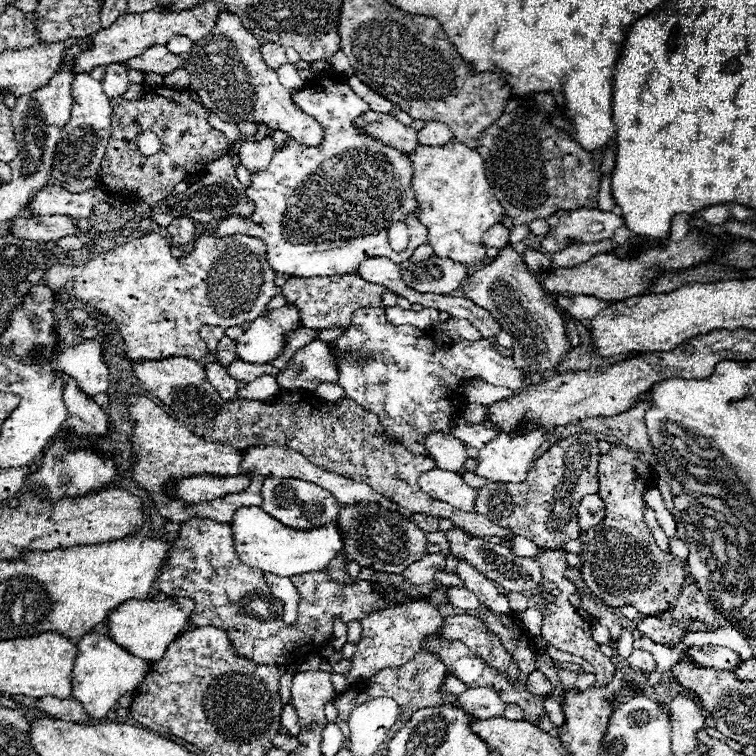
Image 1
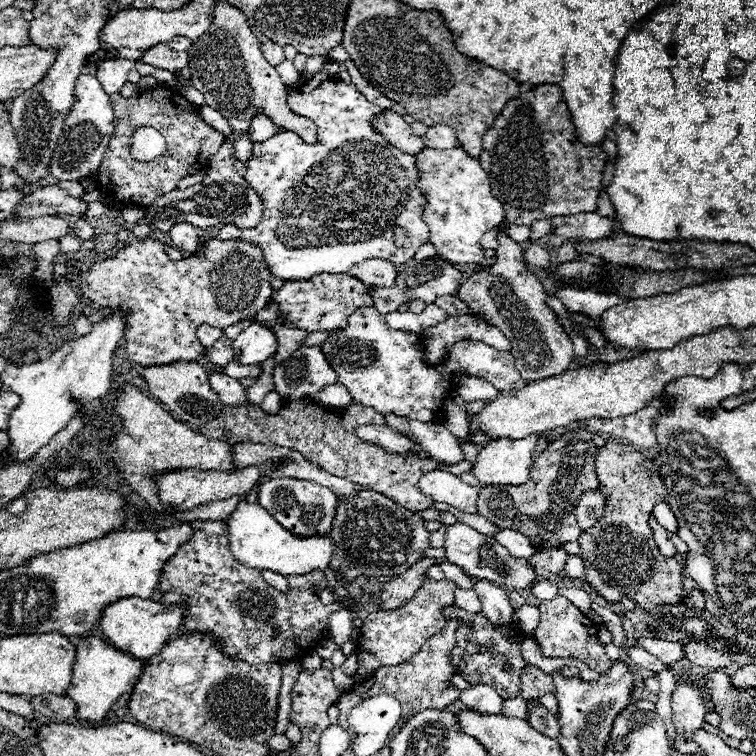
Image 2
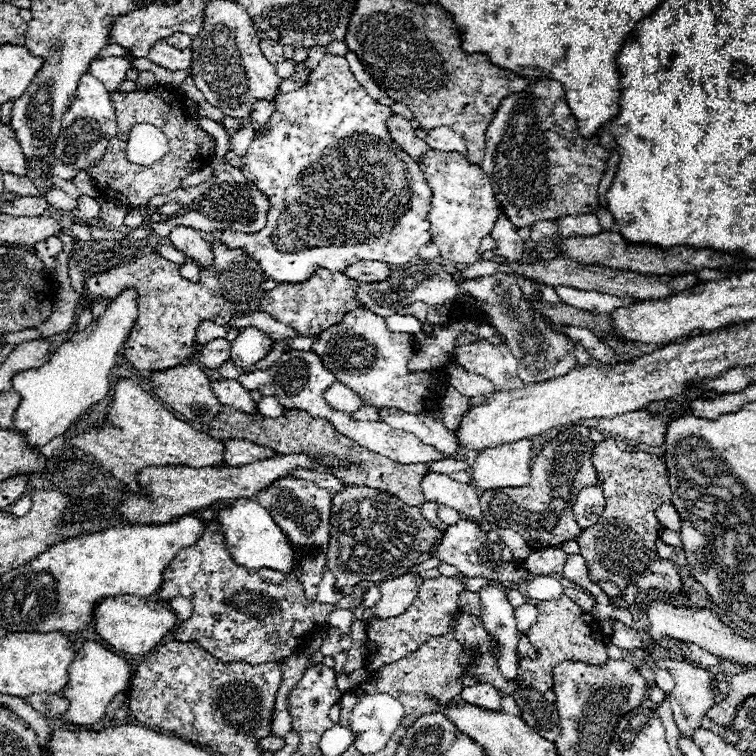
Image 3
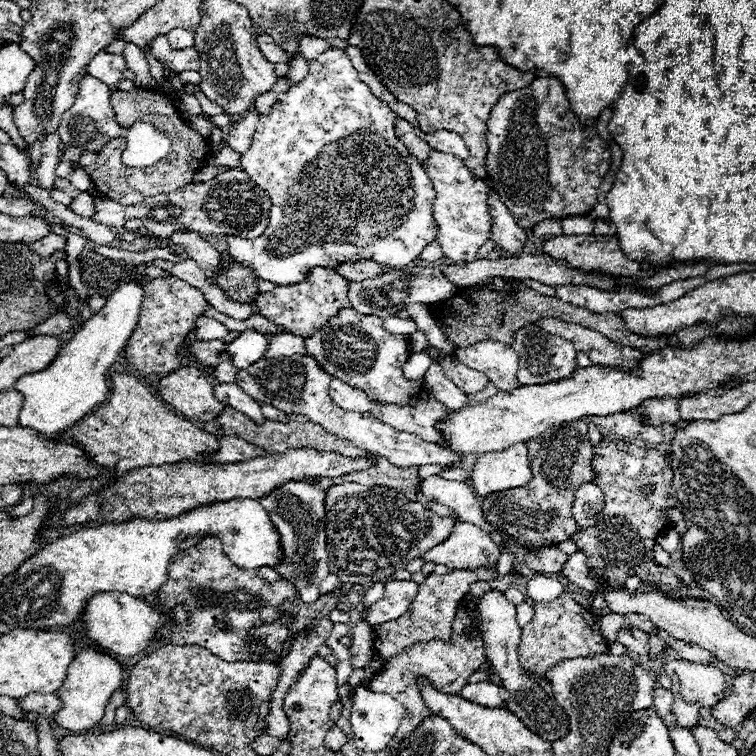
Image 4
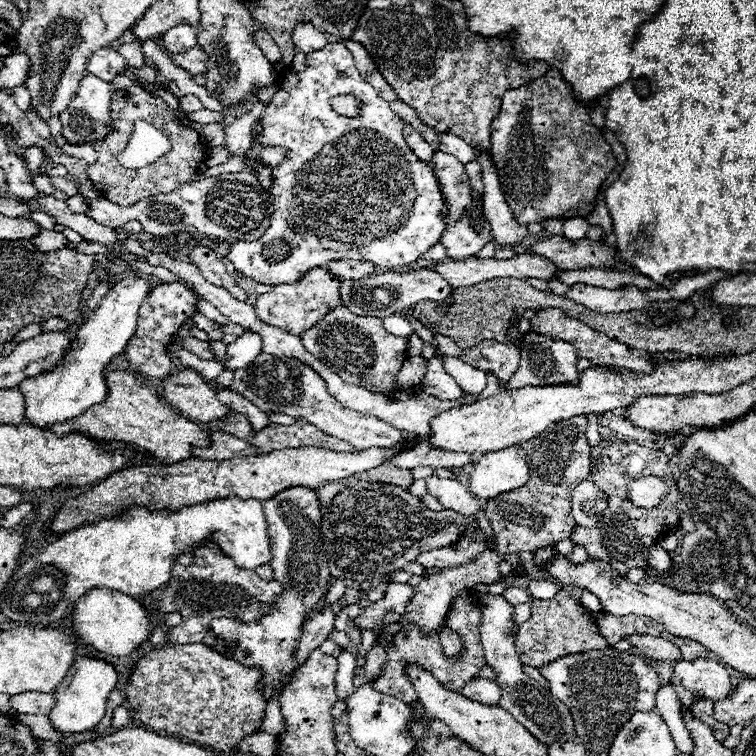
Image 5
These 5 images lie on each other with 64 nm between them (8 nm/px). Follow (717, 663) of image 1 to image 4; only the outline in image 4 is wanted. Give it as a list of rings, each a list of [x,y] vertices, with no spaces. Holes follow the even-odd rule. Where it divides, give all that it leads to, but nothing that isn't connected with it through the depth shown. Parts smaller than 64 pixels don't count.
[[[658,630],[658,636],[660,636],[660,638],[662,638],[670,648],[674,648],[674,650],[684,658],[684,660],[698,662],[698,664],[710,664],[710,662],[714,660],[714,656],[712,656],[708,650],[700,648],[698,644],[676,640],[676,638],[672,638],[670,634],[666,634],[666,632],[662,632],[662,630]]]

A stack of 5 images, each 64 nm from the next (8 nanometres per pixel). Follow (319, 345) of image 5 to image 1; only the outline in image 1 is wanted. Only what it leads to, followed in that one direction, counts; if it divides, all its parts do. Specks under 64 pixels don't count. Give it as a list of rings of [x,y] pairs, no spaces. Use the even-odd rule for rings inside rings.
[[[360,308],[354,312],[352,324],[346,332],[332,342],[334,356],[338,356],[338,386],[346,392],[346,398],[360,404],[364,410],[374,412],[380,418],[380,424],[390,436],[396,436],[412,454],[428,456],[424,446],[424,438],[430,432],[446,432],[450,434],[450,422],[454,418],[454,407],[462,410],[467,403],[462,403],[462,393],[458,386],[464,380],[476,378],[494,386],[506,386],[512,390],[522,388],[522,374],[516,368],[512,358],[502,356],[494,346],[488,346],[486,340],[460,340],[454,346],[438,346],[428,330],[420,330],[416,326],[392,326],[386,322],[382,308]]]

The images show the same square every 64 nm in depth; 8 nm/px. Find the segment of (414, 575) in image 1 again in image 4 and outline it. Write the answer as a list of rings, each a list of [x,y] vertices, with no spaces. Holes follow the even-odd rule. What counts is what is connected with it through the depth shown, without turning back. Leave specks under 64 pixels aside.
[[[390,580],[384,584],[384,596],[382,600],[378,600],[374,606],[370,606],[364,614],[364,620],[374,626],[374,624],[382,624],[388,620],[396,620],[398,616],[402,616],[412,600],[416,598],[418,592],[418,584],[412,580]]]

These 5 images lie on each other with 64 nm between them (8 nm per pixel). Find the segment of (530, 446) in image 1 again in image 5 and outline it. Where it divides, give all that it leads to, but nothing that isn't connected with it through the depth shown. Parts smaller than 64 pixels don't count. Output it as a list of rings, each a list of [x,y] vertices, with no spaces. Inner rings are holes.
[[[520,446],[484,454],[470,474],[470,492],[476,498],[492,498],[524,486],[530,480],[530,464]]]

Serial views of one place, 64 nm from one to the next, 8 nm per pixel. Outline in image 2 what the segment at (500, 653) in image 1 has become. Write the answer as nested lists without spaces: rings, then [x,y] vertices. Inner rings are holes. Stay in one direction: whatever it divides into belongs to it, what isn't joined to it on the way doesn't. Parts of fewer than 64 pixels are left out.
[[[448,620],[446,628],[442,632],[438,632],[436,636],[432,636],[426,642],[426,648],[422,648],[418,654],[414,654],[408,662],[398,664],[398,666],[382,666],[374,672],[374,678],[366,678],[364,684],[354,684],[346,694],[342,694],[336,702],[338,710],[340,710],[340,726],[348,726],[348,714],[354,706],[358,706],[360,702],[364,702],[370,696],[376,694],[388,694],[394,696],[400,704],[402,704],[402,718],[400,724],[406,724],[406,720],[410,720],[410,716],[418,714],[420,710],[426,708],[446,708],[450,704],[454,704],[458,700],[458,690],[450,686],[450,678],[456,674],[456,670],[452,668],[448,656],[450,650],[454,648],[456,640],[454,640],[454,632],[464,626],[462,620]]]

